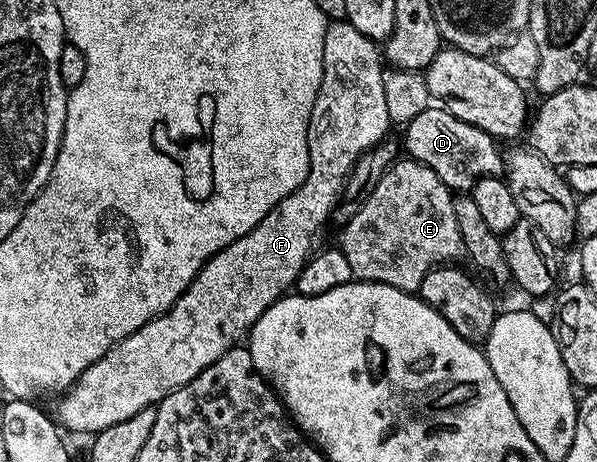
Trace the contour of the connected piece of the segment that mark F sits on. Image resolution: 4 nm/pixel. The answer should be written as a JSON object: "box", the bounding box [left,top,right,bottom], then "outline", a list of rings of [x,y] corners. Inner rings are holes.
{"box":[54,22,390,434],"outline":[[[347,22],[329,23],[326,30],[326,38],[324,39],[322,82],[318,90],[318,98],[314,98],[314,110],[310,114],[310,122],[308,123],[309,162],[306,182],[302,182],[302,186],[298,186],[298,190],[294,190],[294,194],[282,198],[282,202],[278,202],[278,206],[274,206],[274,210],[270,210],[270,214],[266,214],[266,218],[262,218],[262,222],[258,222],[258,226],[254,226],[254,230],[250,230],[250,234],[239,236],[234,243],[223,248],[218,254],[214,254],[212,259],[207,260],[204,263],[204,269],[192,279],[190,286],[172,303],[172,307],[168,311],[158,318],[146,322],[146,326],[134,330],[134,334],[122,338],[122,342],[113,344],[110,350],[106,350],[106,354],[102,354],[102,358],[98,358],[98,362],[94,362],[72,383],[72,387],[57,399],[60,401],[56,404],[56,412],[54,411],[55,419],[58,421],[61,429],[67,430],[69,428],[72,432],[95,434],[106,430],[106,426],[118,426],[118,422],[126,422],[126,418],[134,418],[134,414],[138,414],[138,410],[146,410],[159,405],[160,401],[168,397],[174,390],[186,386],[194,378],[198,378],[198,374],[202,374],[202,370],[206,370],[214,362],[218,362],[218,358],[222,358],[222,354],[226,354],[231,348],[237,347],[247,337],[251,328],[256,325],[258,318],[262,318],[262,314],[266,309],[295,285],[298,274],[306,266],[306,262],[311,260],[314,255],[314,249],[317,247],[317,245],[315,246],[316,235],[323,230],[324,223],[326,225],[329,223],[332,211],[336,209],[337,204],[340,202],[340,195],[344,193],[344,187],[348,181],[349,174],[352,172],[352,167],[356,165],[358,158],[362,158],[371,148],[376,147],[381,140],[389,135],[390,121],[386,114],[386,98],[382,91],[382,78],[385,71],[385,65],[382,63],[382,52],[378,47],[377,41],[366,38],[366,34],[358,34],[358,30],[354,30],[354,26],[350,26]]]}

